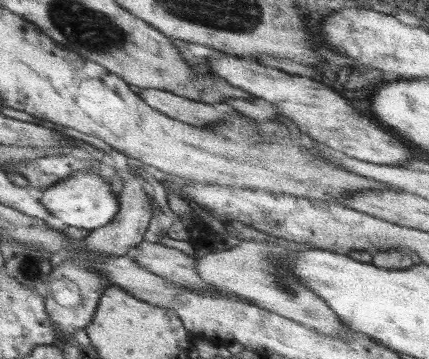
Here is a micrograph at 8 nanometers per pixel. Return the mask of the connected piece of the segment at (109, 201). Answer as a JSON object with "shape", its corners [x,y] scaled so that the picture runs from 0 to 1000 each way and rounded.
{"shape":[[[184,474],[170,487],[138,501],[131,515],[100,529],[91,563],[119,588],[131,607],[142,607],[159,630],[184,632],[198,641],[221,641],[266,616],[277,591],[277,554],[268,532],[259,532],[259,510],[235,485],[217,474]]]}

